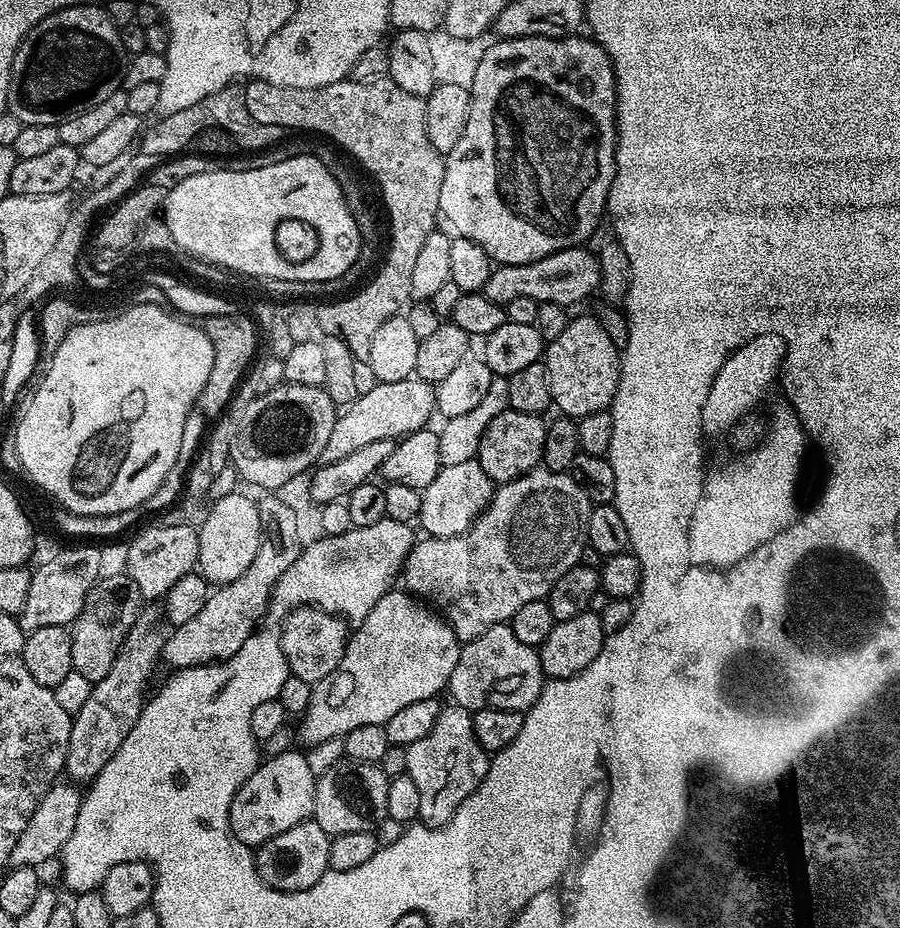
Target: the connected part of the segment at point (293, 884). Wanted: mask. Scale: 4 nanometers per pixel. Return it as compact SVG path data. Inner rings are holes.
M315 819L304 820L298 826L290 826L283 834L270 838L270 842L255 849L256 872L266 886L279 892L301 892L314 886L324 872L329 870L330 837L316 824Z

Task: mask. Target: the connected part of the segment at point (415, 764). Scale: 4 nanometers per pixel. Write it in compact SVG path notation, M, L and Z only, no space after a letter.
M454 703L441 707L438 720L430 732L406 748L406 774L414 778L419 795L419 823L428 828L441 828L454 818L458 806L474 794L478 782L486 778L489 753L474 738L472 713Z

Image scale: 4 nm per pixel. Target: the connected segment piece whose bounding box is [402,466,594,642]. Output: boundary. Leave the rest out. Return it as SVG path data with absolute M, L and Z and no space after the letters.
M543 466L531 468L526 474L522 474L518 478L514 478L510 482L499 485L493 491L492 500L484 508L484 513L471 524L468 529L460 536L451 536L450 538L438 538L437 536L428 536L427 538L417 539L413 544L410 554L404 560L402 569L402 584L412 596L427 602L433 609L448 621L453 628L454 634L461 642L467 642L478 638L482 634L486 634L486 630L490 630L499 624L508 624L521 606L526 606L526 602L534 602L547 597L548 592L554 586L554 582L558 582L558 578L562 578L562 574L566 574L566 570L570 570L575 564L579 564L579 555L582 554L582 548L588 545L588 519L592 513L594 505L589 500L588 495L581 490L572 479L568 472L555 473Z

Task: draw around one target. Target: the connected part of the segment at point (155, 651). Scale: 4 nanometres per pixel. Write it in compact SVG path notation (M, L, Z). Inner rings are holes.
M145 607L130 634L123 640L123 645L118 650L118 658L114 658L114 666L110 666L110 674L93 684L90 698L82 705L72 717L70 742L64 763L64 772L69 781L84 786L96 779L96 775L118 754L118 746L122 746L126 734L134 730L134 722L138 722L138 714L144 709L146 691L144 687L156 668L156 663L161 663L164 655L164 644L169 633L164 632L166 621L155 607Z

